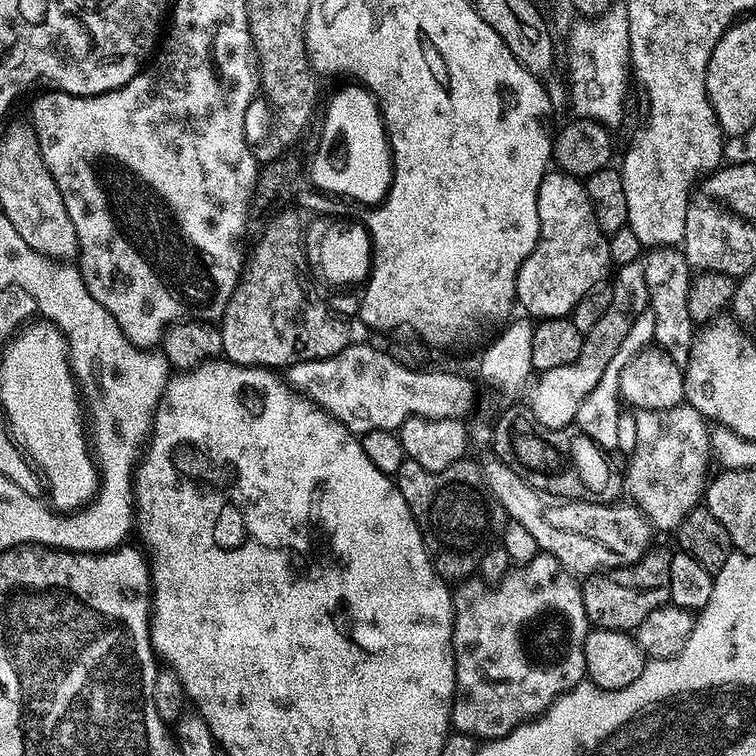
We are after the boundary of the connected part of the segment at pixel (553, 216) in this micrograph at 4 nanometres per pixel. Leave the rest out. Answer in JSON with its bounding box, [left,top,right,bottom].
[516,170,612,318]

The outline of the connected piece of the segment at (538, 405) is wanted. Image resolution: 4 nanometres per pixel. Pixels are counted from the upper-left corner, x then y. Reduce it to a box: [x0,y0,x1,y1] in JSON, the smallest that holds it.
[527,263,649,430]

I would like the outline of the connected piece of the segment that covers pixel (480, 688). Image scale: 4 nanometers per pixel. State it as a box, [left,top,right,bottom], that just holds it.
[452,554,590,741]

